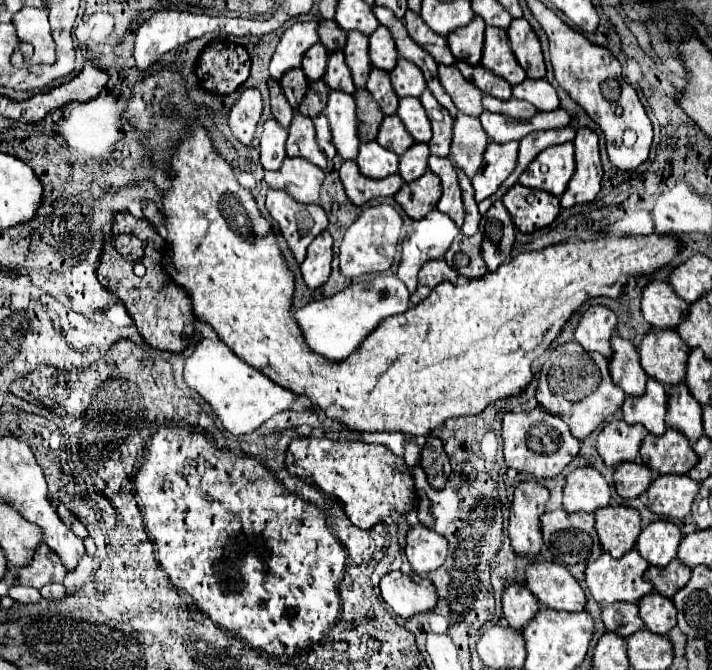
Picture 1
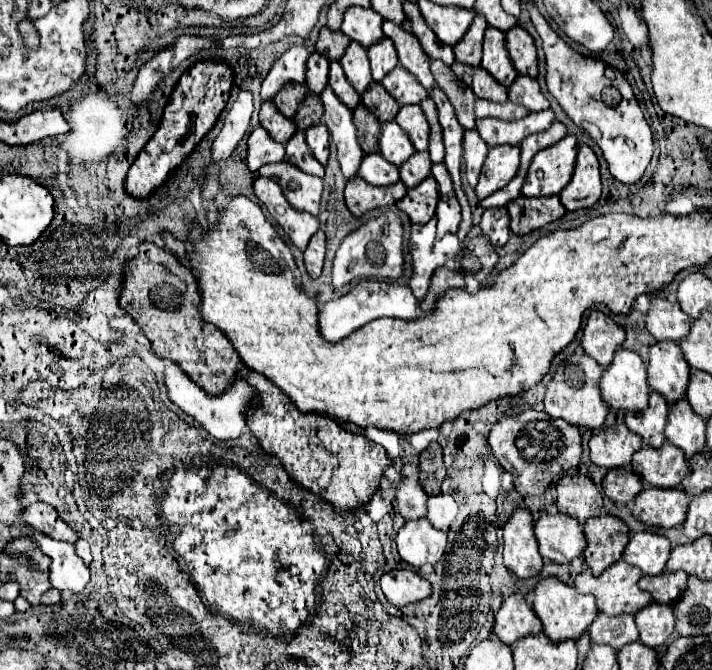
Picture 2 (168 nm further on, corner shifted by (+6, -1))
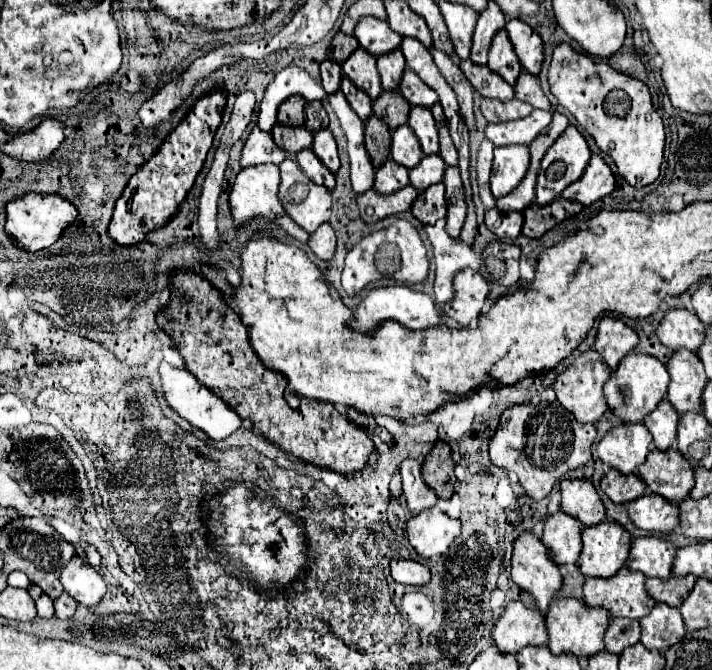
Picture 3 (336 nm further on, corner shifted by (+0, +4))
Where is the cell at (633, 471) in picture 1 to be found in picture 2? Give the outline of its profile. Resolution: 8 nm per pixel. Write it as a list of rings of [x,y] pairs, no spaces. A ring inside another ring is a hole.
[[[628,467],[612,469],[606,473],[602,481],[602,489],[606,497],[614,503],[630,503],[642,489],[642,479]]]

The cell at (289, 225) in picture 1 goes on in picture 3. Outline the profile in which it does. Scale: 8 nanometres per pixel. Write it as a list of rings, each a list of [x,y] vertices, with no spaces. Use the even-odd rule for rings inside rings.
[[[262,164],[262,166],[250,166],[250,168],[242,168],[240,174],[236,176],[232,194],[230,194],[230,206],[232,206],[232,216],[234,216],[234,224],[242,226],[248,220],[252,220],[254,216],[266,216],[270,220],[274,220],[276,224],[280,224],[290,236],[294,236],[296,240],[300,240],[302,244],[308,242],[308,232],[304,228],[300,228],[284,210],[284,206],[278,202],[278,184],[280,184],[280,172],[276,164]]]

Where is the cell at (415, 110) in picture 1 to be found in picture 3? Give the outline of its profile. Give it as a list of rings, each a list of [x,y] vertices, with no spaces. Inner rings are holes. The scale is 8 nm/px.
[[[414,106],[410,110],[408,126],[418,136],[424,154],[436,154],[438,152],[438,128],[436,128],[436,122],[434,122],[430,108]]]

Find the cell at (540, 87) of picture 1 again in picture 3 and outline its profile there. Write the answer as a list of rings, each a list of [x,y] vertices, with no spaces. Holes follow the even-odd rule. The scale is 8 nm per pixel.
[[[522,72],[518,76],[518,80],[514,84],[514,92],[516,92],[518,100],[528,102],[540,110],[550,110],[550,102],[546,98],[546,94],[542,92],[538,78],[534,78],[530,72]]]

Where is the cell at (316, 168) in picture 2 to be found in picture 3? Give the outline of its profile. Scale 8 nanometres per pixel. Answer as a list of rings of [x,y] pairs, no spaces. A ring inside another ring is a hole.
[[[304,148],[296,154],[296,160],[300,164],[300,168],[304,170],[306,176],[310,176],[310,180],[316,180],[316,184],[326,184],[326,188],[334,190],[334,174],[322,164],[322,160],[312,152],[312,148]]]

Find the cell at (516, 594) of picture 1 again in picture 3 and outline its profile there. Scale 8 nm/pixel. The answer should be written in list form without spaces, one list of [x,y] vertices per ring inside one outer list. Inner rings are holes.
[[[514,600],[506,606],[502,618],[492,628],[492,638],[498,650],[508,654],[516,654],[528,644],[544,646],[548,644],[544,616],[538,608],[528,608],[524,602]]]

